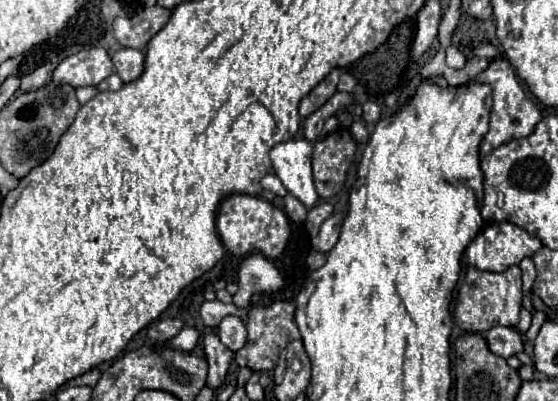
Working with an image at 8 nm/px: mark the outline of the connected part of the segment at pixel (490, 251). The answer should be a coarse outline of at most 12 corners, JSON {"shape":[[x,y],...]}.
{"shape":[[510,222],[486,224],[464,250],[478,270],[504,272],[542,248]]}

